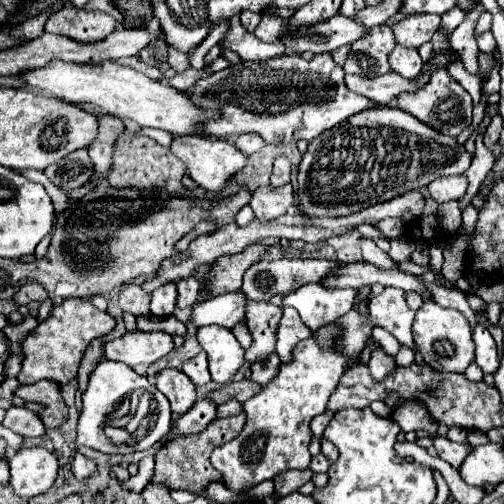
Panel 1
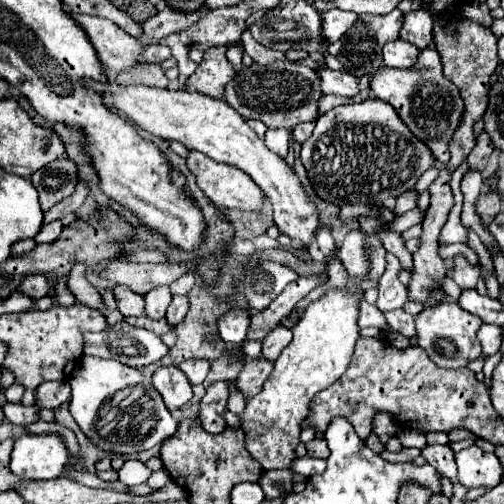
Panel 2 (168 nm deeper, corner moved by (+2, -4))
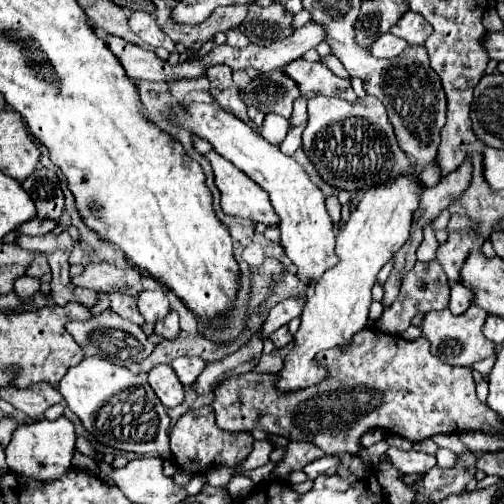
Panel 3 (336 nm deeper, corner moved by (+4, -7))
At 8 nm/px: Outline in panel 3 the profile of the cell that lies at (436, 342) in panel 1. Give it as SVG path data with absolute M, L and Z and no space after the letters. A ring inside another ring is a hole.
M473 305L469 311L465 311L459 317L455 317L449 309L441 309L441 311L427 313L425 319L423 319L421 329L423 329L423 335L431 343L431 353L435 357L439 357L441 361L445 361L449 365L471 367L475 361L487 359L487 357L491 357L495 353L495 347L481 333L481 327L483 327L485 319L487 319L487 313L481 311L481 307L477 307L477 305Z

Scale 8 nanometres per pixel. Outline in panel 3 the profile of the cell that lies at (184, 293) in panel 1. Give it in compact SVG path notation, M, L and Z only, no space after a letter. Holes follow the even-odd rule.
M169 311L169 315L155 325L155 333L165 337L165 339L175 339L179 335L179 331L181 329L179 329L179 315L177 315L177 311Z

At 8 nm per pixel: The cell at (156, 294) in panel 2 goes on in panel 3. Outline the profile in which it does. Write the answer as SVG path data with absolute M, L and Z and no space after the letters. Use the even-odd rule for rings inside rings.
M161 287L153 291L143 291L137 297L137 305L147 323L157 323L169 313L169 299Z

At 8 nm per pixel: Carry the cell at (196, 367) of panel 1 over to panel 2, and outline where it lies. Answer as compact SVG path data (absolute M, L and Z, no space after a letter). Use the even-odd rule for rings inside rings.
M187 360L179 364L179 368L185 372L191 384L201 384L209 372L209 362L207 360Z

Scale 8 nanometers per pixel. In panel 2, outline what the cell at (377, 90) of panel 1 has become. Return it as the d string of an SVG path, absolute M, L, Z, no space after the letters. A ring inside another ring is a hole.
M327 66L317 68L319 80L321 80L321 92L323 94L337 94L337 96L347 96L353 98L359 92L357 78L345 72L335 72Z

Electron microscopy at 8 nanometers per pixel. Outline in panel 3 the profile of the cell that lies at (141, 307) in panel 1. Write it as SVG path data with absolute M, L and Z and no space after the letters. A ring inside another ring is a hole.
M109 293L109 299L111 299L111 311L115 311L117 315L121 315L127 321L133 321L137 325L145 323L143 315L137 311L137 299L135 297L121 295L121 293Z

